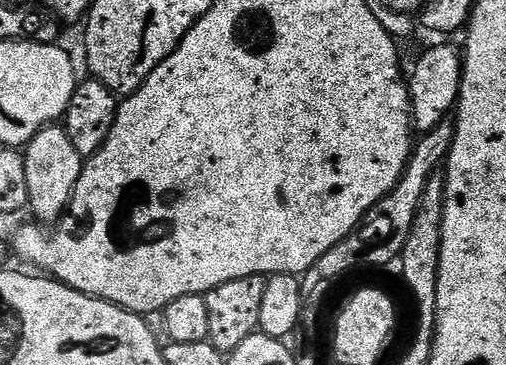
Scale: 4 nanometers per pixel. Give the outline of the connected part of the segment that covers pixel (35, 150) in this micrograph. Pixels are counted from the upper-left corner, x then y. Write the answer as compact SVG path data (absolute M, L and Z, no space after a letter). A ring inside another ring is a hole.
M51 126L40 130L24 149L28 177L28 212L35 221L50 226L61 220L70 204L76 182L84 167L84 158L76 154L76 146L68 139L65 127Z

